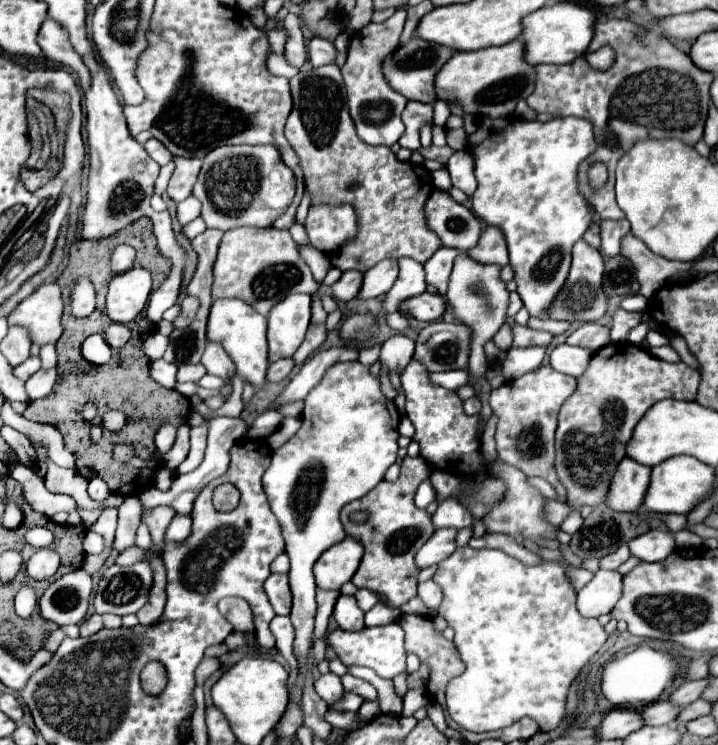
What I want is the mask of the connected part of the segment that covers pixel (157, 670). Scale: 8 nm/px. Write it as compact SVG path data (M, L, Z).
M151 661L141 671L141 687L147 695L159 695L167 685L167 673L159 661Z

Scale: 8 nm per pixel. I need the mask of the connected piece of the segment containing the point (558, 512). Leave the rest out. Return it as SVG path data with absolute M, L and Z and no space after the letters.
M545 499L545 507L543 507L543 517L545 521L549 521L551 525L561 525L561 521L569 515L569 505L561 505L555 499Z

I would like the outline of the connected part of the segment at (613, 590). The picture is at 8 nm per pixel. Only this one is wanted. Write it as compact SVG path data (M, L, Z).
M597 571L595 577L577 593L577 609L585 617L609 613L623 593L623 575L619 571Z

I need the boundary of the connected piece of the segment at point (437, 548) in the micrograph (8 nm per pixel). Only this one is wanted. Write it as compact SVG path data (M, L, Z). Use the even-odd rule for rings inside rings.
M437 529L433 533L433 537L419 549L419 553L415 557L417 559L417 565L421 569L431 567L431 565L439 565L443 559L447 559L457 549L455 537L457 537L457 531Z

